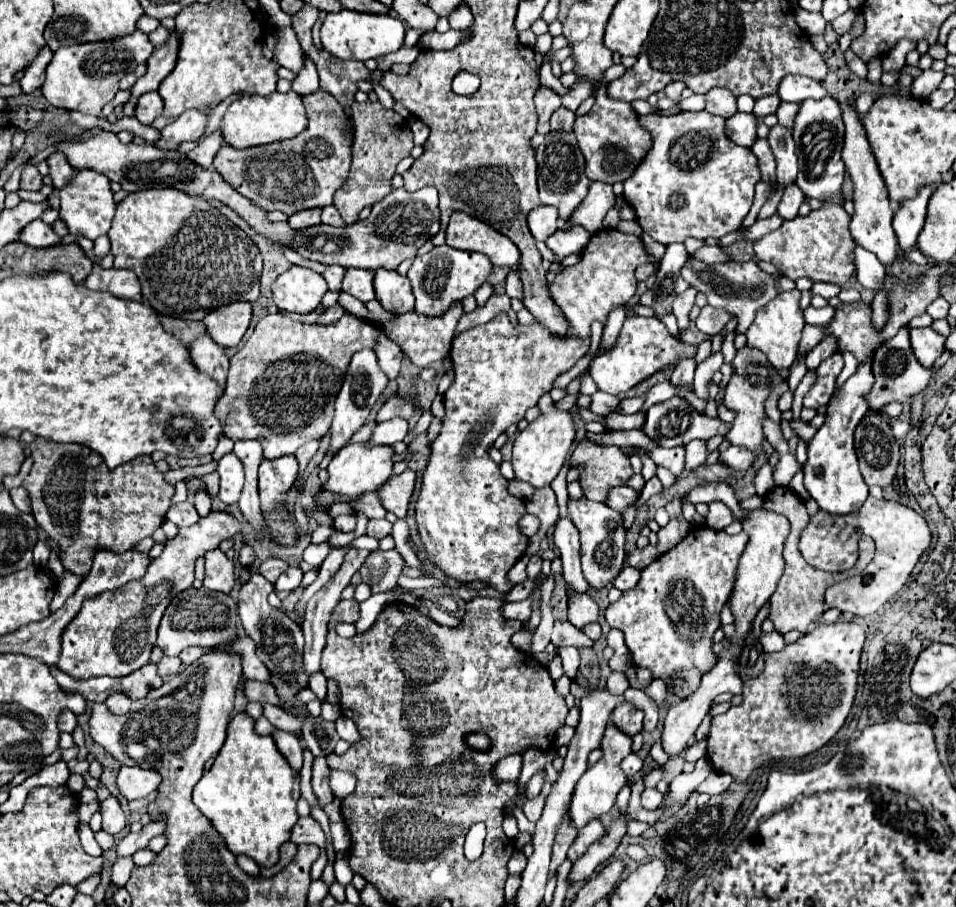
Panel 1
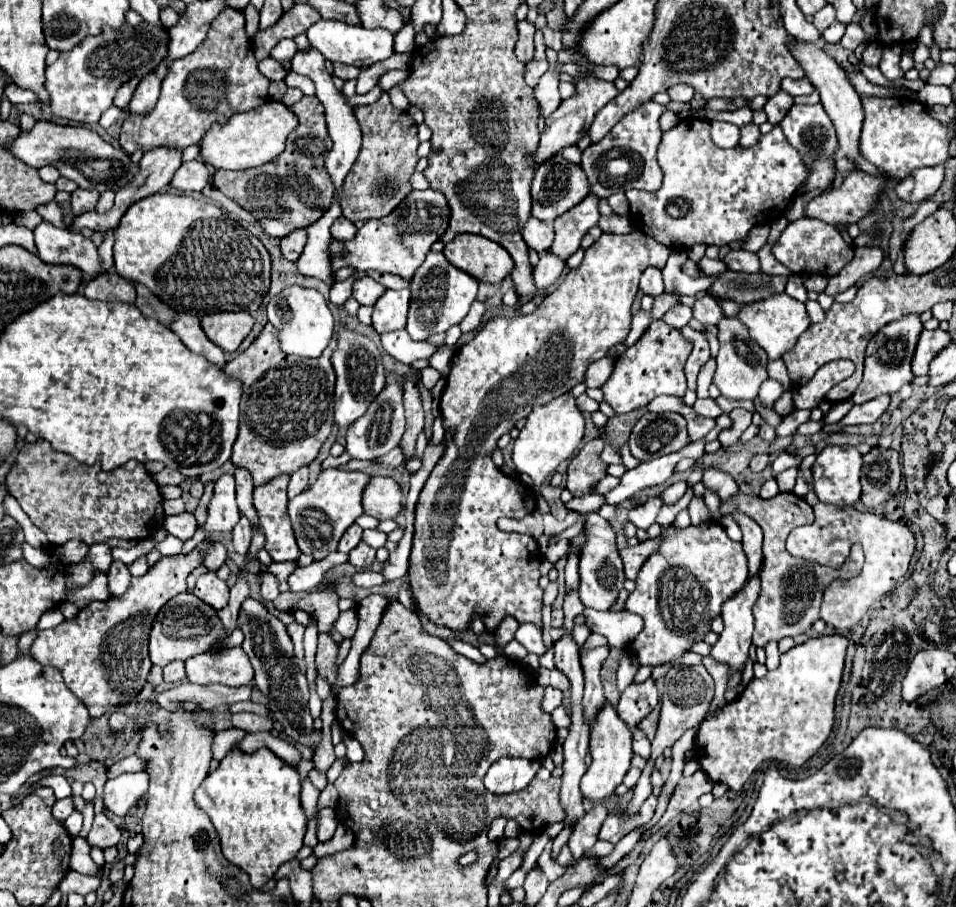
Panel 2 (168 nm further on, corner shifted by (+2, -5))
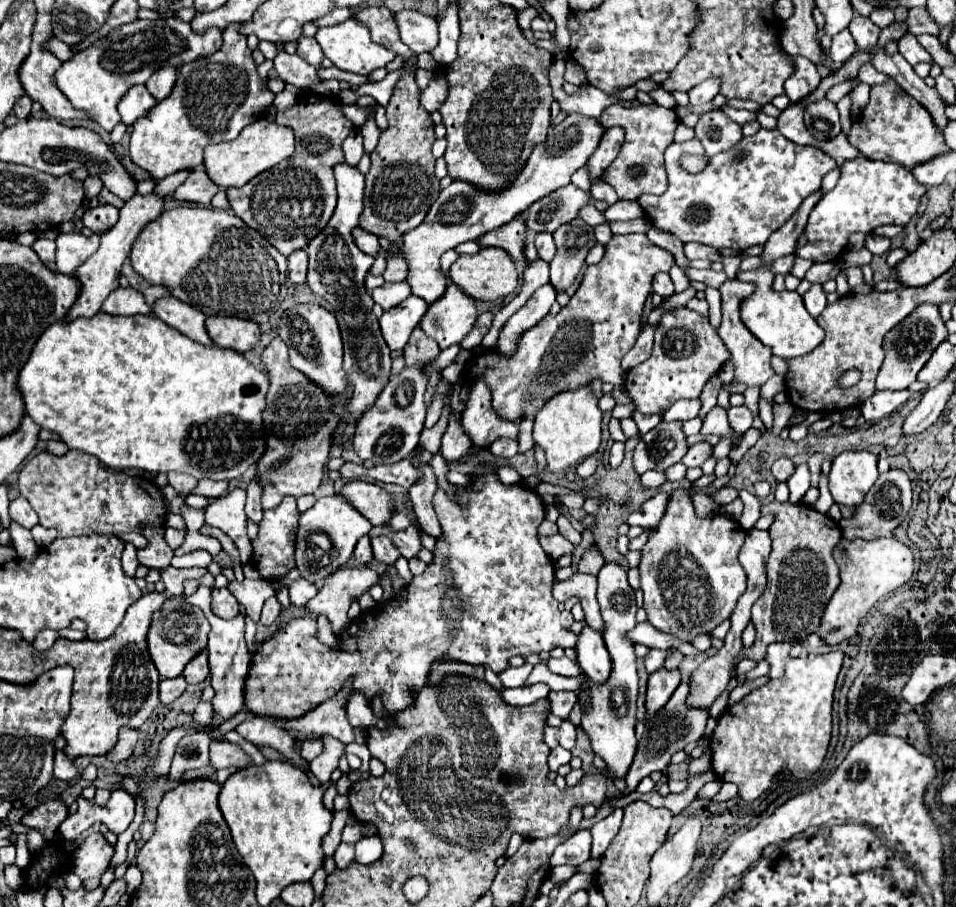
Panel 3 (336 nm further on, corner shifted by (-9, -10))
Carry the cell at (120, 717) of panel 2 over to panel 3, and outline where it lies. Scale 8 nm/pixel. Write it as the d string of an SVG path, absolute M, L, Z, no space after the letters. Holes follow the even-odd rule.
M123 726L119 730L119 738L115 742L115 746L105 754L109 760L113 762L121 762L121 760L127 760L131 754L133 754L133 748L137 744L137 736L139 732L135 728L129 728L129 726Z

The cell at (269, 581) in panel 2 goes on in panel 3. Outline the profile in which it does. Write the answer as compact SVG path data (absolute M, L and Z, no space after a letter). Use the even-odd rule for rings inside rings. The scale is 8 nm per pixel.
M271 596L271 598L265 602L265 606L263 606L261 622L263 622L265 626L271 626L271 624L273 624L273 620L279 616L279 612L281 612L281 604L279 604L277 596Z

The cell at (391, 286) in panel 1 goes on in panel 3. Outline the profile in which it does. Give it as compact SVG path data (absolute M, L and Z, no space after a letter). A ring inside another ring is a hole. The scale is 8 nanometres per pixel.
M411 294L411 296L409 296L407 300L403 300L399 306L387 310L387 312L381 316L381 320L379 320L379 324L381 324L381 334L383 334L385 342L387 342L387 346L389 346L391 350L397 350L397 352L391 354L393 358L401 356L399 350L407 344L413 328L419 324L419 320L421 320L421 316L425 314L425 310L427 310L427 302Z

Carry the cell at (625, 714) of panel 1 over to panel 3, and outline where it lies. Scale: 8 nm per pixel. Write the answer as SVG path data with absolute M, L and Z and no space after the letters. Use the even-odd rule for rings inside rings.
M657 670L649 676L649 682L647 682L647 702L645 702L645 708L647 708L647 714L655 714L657 710L661 710L667 702L669 702L669 696L677 690L681 682L681 676L677 670Z

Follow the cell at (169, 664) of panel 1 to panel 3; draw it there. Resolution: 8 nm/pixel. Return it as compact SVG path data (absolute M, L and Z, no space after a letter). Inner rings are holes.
M199 652L183 670L183 678L187 680L187 684L199 684L209 676L209 664L207 664L207 656L205 652Z

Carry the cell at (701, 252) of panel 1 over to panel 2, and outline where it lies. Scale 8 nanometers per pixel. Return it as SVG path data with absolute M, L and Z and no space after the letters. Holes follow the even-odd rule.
M738 249L738 251L730 251L724 259L724 263L728 265L728 269L732 271L740 271L740 273L758 273L760 271L760 259L756 253Z

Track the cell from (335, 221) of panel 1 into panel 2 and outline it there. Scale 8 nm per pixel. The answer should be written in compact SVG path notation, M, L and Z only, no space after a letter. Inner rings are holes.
M338 217L338 219L334 221L334 225L332 225L332 235L334 235L336 239L340 239L340 241L350 241L350 239L354 239L354 235L356 235L356 227L354 227L354 223L350 223L346 217Z

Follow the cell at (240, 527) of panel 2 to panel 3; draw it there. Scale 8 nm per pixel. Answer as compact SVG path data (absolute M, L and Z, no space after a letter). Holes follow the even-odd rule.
M253 480L247 488L247 504L245 504L245 514L249 516L249 520L253 520L255 524L259 524L263 520L263 508L261 508L261 486L257 484L257 480Z

